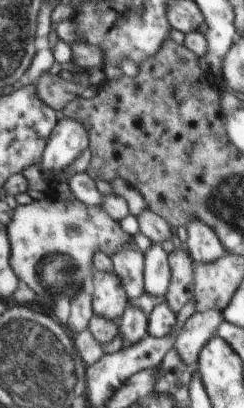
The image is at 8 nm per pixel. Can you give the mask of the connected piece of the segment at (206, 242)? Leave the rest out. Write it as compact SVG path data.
M197 219L187 223L189 255L194 262L210 264L217 261L225 249L218 235L206 224Z

